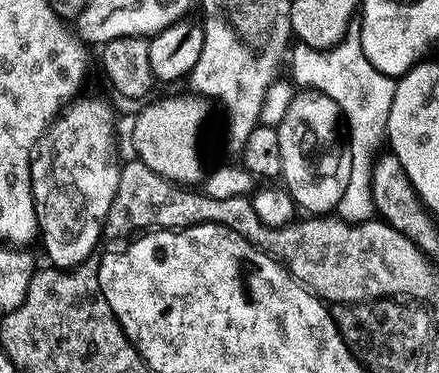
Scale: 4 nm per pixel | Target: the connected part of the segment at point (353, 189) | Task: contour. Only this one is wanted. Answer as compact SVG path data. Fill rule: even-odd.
M350 23L344 37L338 44L326 50L313 49L303 43L296 43L289 56L289 65L294 80L300 87L317 90L335 100L342 112L345 124L351 128L347 145L351 152L351 177L347 189L339 200L336 215L345 222L370 221L375 214L373 200L373 165L380 146L386 141L386 124L394 100L396 79L379 72L370 64L362 52L361 27Z

